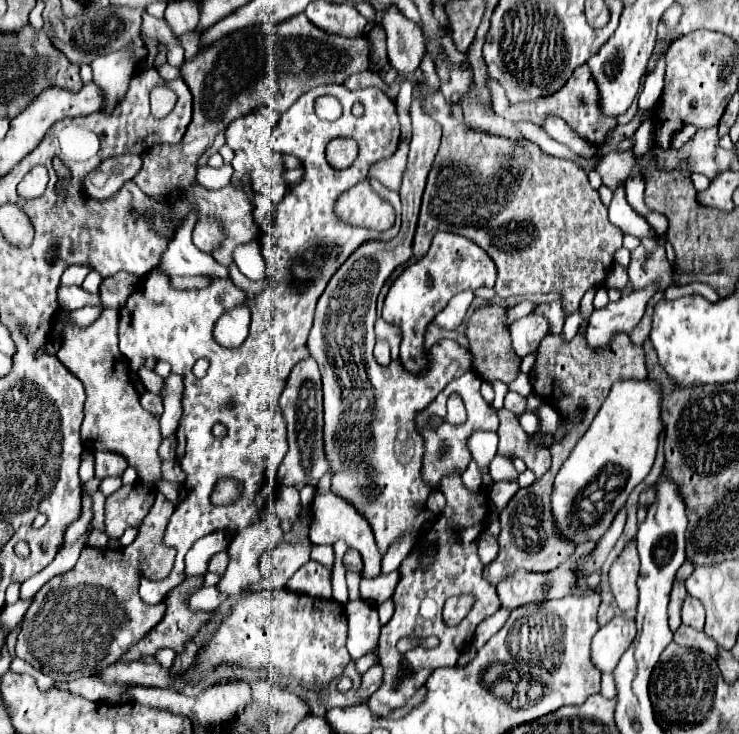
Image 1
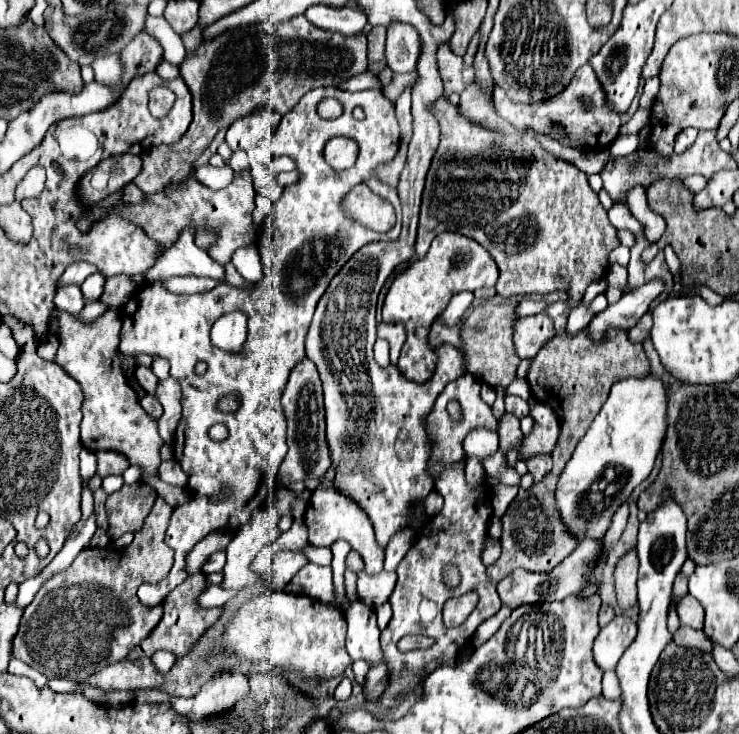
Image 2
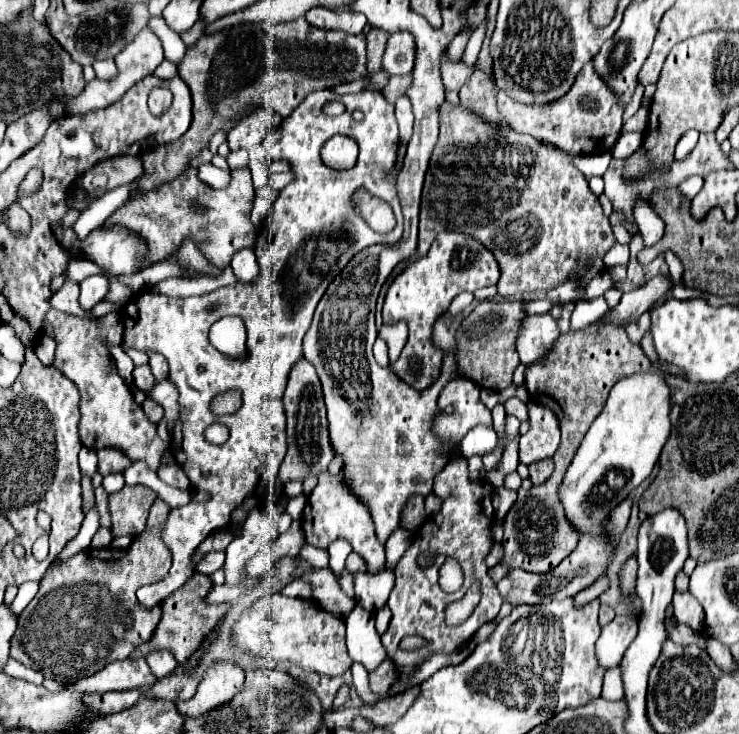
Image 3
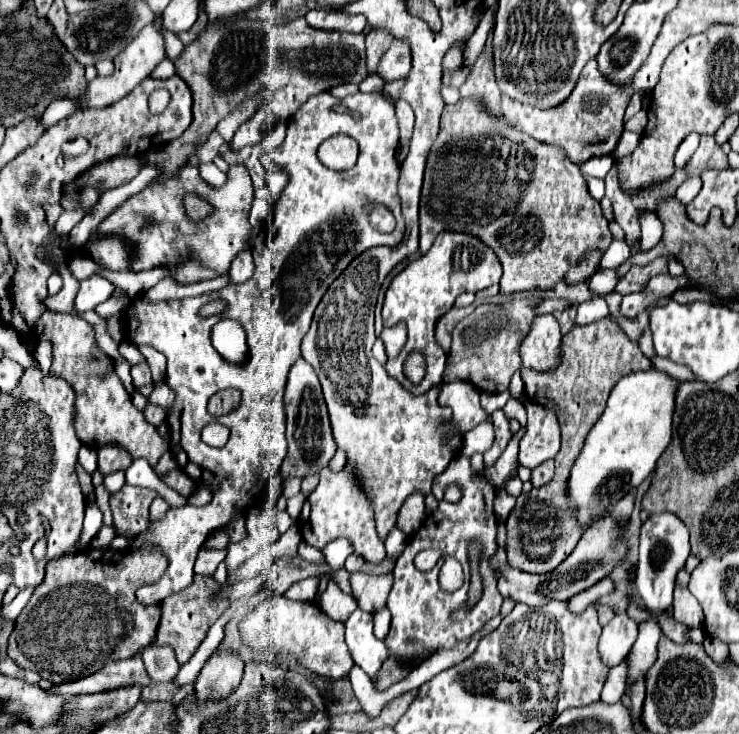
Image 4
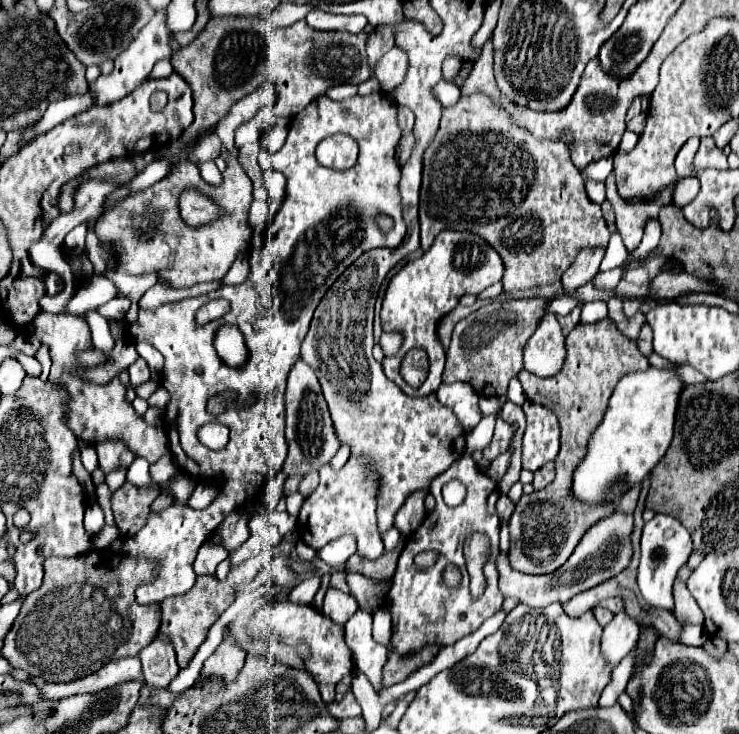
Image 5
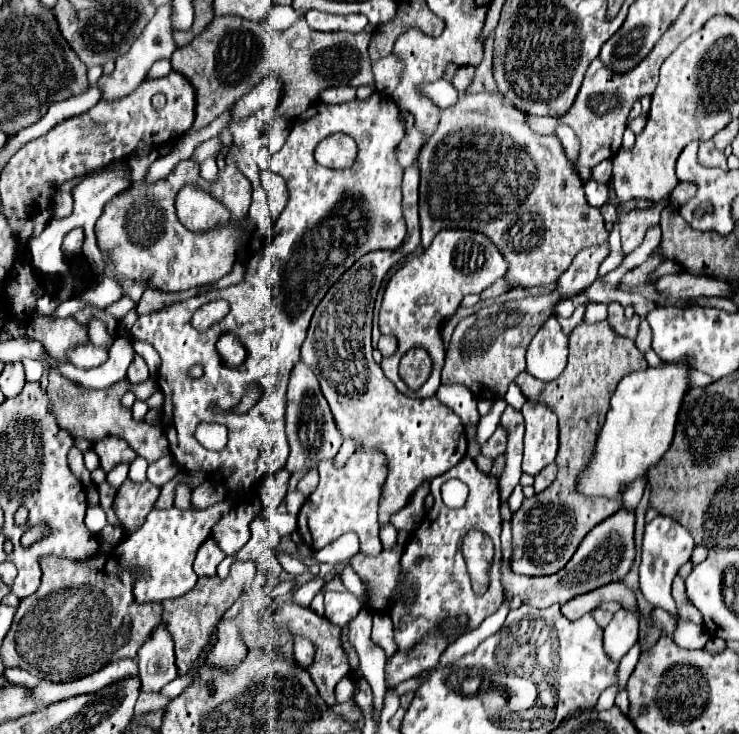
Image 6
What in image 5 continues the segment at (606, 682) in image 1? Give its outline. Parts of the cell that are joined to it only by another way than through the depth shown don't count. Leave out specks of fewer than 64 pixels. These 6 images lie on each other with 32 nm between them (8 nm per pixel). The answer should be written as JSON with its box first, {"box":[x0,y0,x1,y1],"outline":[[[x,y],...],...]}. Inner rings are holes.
{"box":[598,648,636,706],"outline":[[[636,648],[630,650],[630,654],[614,668],[614,674],[612,674],[612,682],[604,688],[602,696],[600,696],[600,702],[598,706],[612,706],[616,704],[618,696],[626,690],[626,684],[628,684],[628,678],[632,674],[632,668],[634,668],[634,662],[636,662]]]}

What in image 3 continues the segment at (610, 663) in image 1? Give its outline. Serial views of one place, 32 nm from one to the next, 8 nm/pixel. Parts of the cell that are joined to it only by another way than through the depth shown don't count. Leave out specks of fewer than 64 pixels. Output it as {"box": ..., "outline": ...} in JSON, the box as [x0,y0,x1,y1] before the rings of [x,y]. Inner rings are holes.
{"box":[596,614,638,668],"outline":[[[626,614],[616,616],[610,624],[602,628],[602,634],[596,642],[596,656],[604,668],[614,668],[620,664],[624,652],[634,642],[638,634],[638,622]]]}

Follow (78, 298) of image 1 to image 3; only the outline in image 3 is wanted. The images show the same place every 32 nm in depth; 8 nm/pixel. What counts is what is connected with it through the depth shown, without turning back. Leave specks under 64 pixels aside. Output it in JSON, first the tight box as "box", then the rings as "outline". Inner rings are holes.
{"box":[50,280,97,320],"outline":[[[64,280],[62,290],[58,290],[58,292],[50,298],[50,304],[52,304],[52,308],[62,310],[62,312],[70,312],[70,314],[76,314],[76,316],[89,320],[97,319],[90,313],[80,310],[80,306],[78,306],[78,284],[76,284],[74,280]]]}

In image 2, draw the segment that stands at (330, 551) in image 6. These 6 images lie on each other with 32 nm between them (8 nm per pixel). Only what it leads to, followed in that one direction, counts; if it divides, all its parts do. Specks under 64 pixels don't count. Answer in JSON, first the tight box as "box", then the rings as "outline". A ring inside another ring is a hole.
{"box":[330,540,352,598],"outline":[[[336,540],[332,546],[330,546],[330,550],[332,550],[332,570],[334,570],[334,584],[336,584],[336,590],[338,590],[338,594],[344,598],[344,560],[346,560],[346,556],[348,556],[348,552],[352,550],[350,546],[348,546],[348,542],[344,542],[344,540]]]}

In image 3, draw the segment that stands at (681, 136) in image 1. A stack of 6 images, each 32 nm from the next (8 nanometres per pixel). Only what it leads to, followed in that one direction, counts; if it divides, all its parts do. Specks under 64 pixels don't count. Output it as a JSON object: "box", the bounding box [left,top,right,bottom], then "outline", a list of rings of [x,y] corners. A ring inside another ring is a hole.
{"box":[674,130,699,161],"outline":[[[689,130],[680,140],[675,148],[674,157],[676,160],[681,161],[692,152],[696,146],[699,138],[699,132],[696,130]]]}

